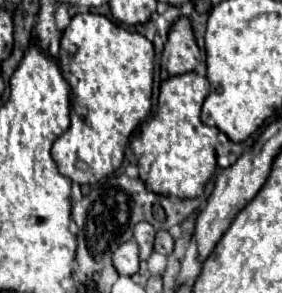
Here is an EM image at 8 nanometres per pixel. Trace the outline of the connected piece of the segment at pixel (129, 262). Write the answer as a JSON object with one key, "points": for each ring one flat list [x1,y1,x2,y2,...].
{"points":[[134,240,122,242,118,246,118,250,114,252,112,260,114,260,114,268,118,270,120,276,132,276,132,274,136,274,138,272,138,264,140,264,138,244]]}

